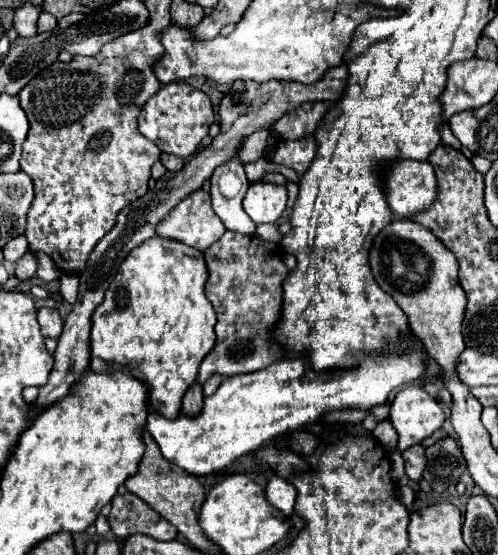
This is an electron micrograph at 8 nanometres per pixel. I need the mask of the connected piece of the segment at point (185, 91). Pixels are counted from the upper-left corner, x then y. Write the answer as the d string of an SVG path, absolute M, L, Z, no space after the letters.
M184 81L162 85L162 89L146 101L138 117L140 133L156 143L164 153L172 153L178 157L192 157L200 149L202 139L208 135L212 123L214 111L208 95Z

